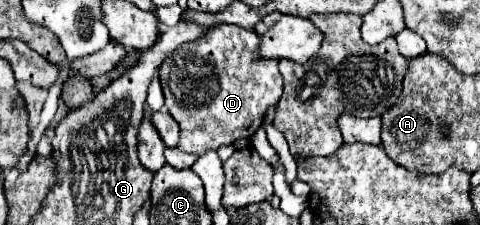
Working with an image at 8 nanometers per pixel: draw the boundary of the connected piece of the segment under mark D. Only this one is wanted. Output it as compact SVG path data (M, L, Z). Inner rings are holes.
M220 24L202 36L196 42L182 44L168 56L160 66L160 84L166 98L166 108L172 118L180 124L180 142L182 152L196 156L206 154L208 150L218 150L222 144L232 144L240 138L252 138L252 134L262 124L264 112L270 104L276 104L282 96L282 76L276 60L260 58L256 54L258 36L254 30L240 28L236 24Z

